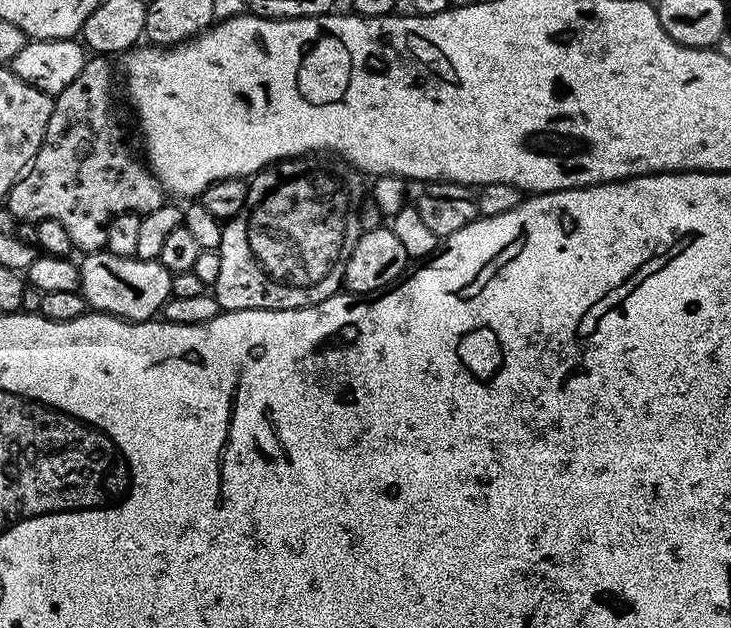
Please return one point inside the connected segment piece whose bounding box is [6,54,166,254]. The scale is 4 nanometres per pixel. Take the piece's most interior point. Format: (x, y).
(85, 175)

